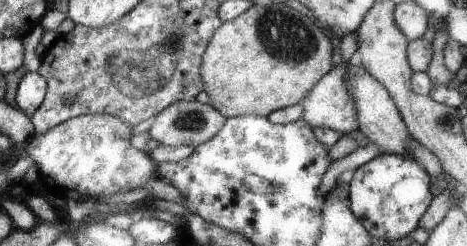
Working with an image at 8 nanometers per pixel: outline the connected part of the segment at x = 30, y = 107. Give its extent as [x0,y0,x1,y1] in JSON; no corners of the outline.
[16,71,48,116]

